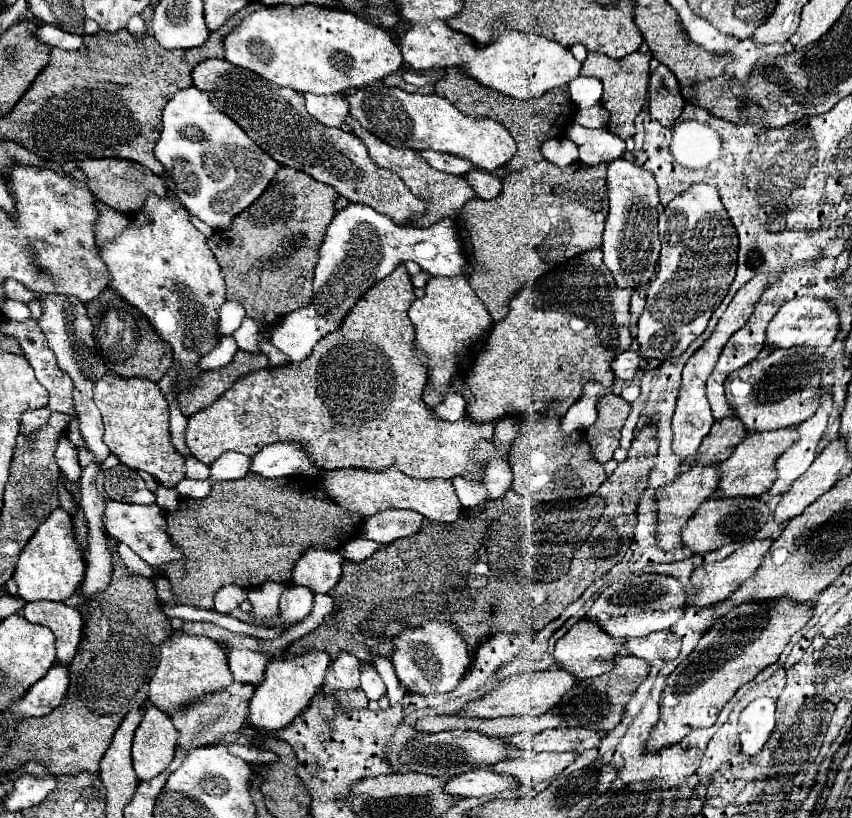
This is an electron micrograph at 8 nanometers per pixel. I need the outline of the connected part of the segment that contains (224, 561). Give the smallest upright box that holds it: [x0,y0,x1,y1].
[157,472,363,608]

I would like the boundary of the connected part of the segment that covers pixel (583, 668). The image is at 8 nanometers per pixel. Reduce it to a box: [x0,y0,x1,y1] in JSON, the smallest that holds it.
[555,618,625,680]

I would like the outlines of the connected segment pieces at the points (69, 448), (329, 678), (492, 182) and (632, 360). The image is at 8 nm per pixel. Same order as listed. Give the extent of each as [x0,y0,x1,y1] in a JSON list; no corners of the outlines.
[[55,434,81,482],[323,652,359,694],[465,172,501,200],[611,350,641,380]]

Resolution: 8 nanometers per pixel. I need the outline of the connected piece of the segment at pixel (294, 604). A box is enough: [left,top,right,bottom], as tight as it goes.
[271,586,313,628]

